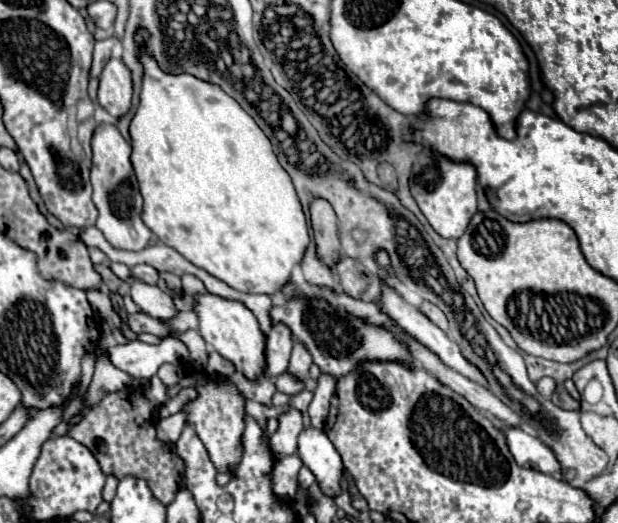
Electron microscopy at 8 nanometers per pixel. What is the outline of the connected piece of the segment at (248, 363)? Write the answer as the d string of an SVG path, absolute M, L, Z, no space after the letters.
M209 291L197 293L197 295L193 295L193 299L195 299L193 311L199 317L199 333L205 339L205 343L213 351L217 351L225 359L229 359L237 367L237 371L241 371L249 379L263 375L265 335L261 333L255 315L245 307L245 303L235 301L235 299L225 299L225 297L213 295Z

